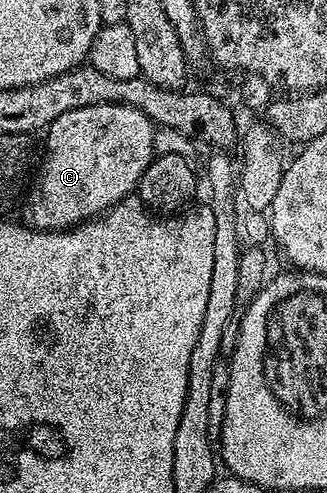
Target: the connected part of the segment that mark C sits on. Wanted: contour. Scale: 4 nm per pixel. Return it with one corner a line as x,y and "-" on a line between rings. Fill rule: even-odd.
105,103
104,105
90,105
89,107
77,107
77,111
65,111
65,115
57,115
53,123
47,126
45,136
47,136
47,150
43,153
43,162
39,165
39,178
35,181
35,186
26,194
27,213
31,216
30,224
39,231
66,231
74,229
76,225
82,225
84,221
90,221
113,208
118,201
124,201
125,198
132,196
138,190
139,180
145,173
146,168
157,156
155,149
155,132
157,126
154,121
150,121
144,113
132,105
114,105

